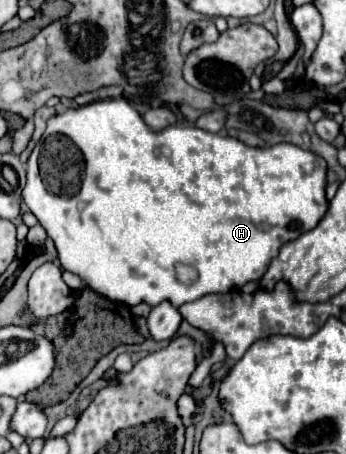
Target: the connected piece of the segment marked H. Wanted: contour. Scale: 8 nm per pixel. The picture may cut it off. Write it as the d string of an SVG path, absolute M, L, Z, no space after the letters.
M100 100L92 102L86 106L80 106L76 110L66 110L64 114L58 114L48 120L46 132L58 132L68 136L78 150L84 154L84 178L80 182L80 190L74 196L56 196L50 194L44 188L44 182L40 178L38 170L38 150L32 152L28 160L28 184L24 188L24 202L32 210L32 214L38 218L38 222L46 228L48 236L54 240L58 248L58 260L64 270L78 274L94 292L100 292L102 296L108 296L110 300L124 302L128 306L136 306L140 302L146 302L148 306L156 306L162 300L170 300L174 306L182 306L186 302L198 300L200 296L206 294L220 294L220 292L230 292L236 288L242 288L250 280L260 280L262 274L266 272L270 260L280 252L280 246L300 238L304 232L316 228L320 220L326 216L330 202L326 198L326 162L318 158L310 150L302 150L300 146L294 144L276 144L270 148L250 148L238 138L230 136L220 136L220 134L210 134L194 126L168 126L162 132L152 132L142 116L124 100Z

